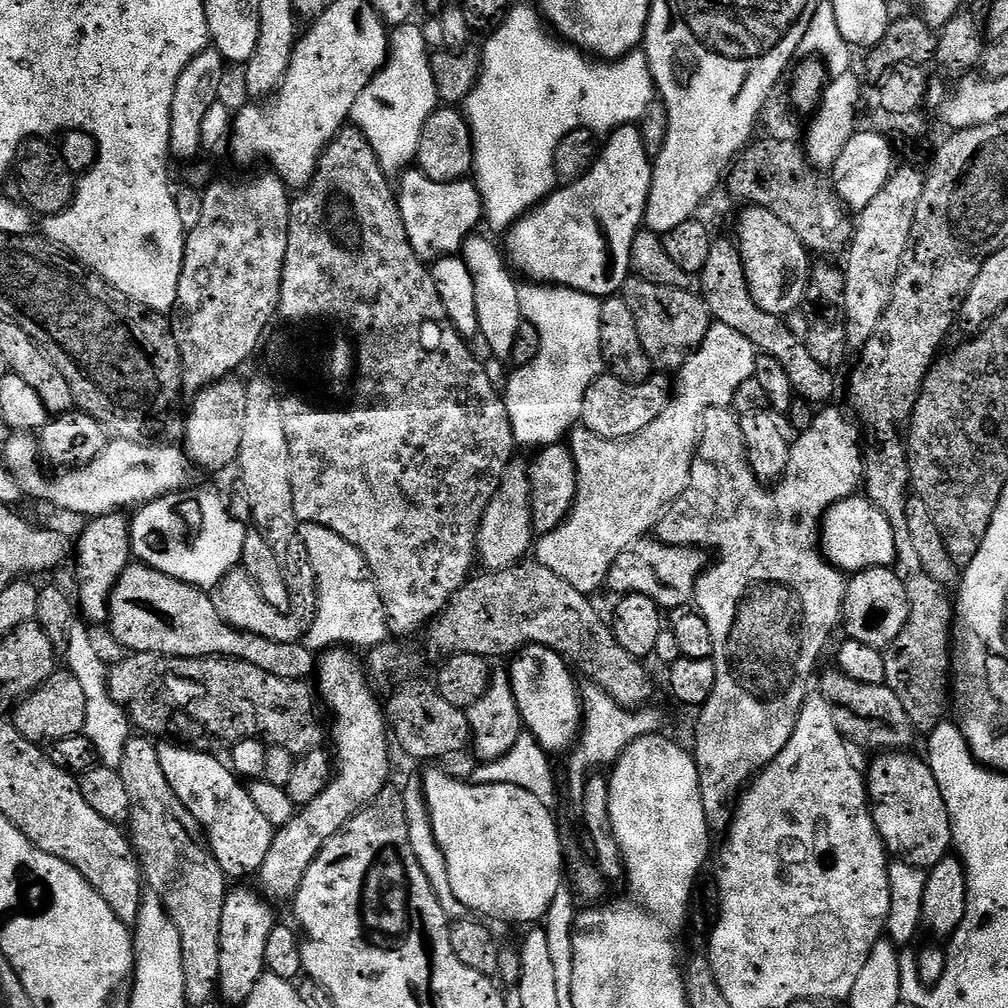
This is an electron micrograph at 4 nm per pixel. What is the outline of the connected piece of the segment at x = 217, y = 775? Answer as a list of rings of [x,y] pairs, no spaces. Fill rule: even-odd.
[[[174,742],[162,743],[157,745],[159,764],[167,774],[167,780],[180,803],[187,806],[190,814],[194,814],[194,818],[203,828],[212,857],[218,862],[225,877],[255,877],[270,851],[273,827],[266,814],[258,810],[249,789],[240,788],[241,781],[236,773],[218,757],[211,756],[208,752],[200,752],[204,750],[197,750],[192,746],[176,746],[172,744]]]

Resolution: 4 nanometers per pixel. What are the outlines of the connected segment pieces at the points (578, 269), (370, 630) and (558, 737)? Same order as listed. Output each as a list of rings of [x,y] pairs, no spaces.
[[[636,124],[616,129],[603,141],[600,157],[582,179],[557,187],[551,196],[507,229],[506,256],[511,267],[517,273],[525,272],[532,282],[573,288],[597,298],[617,295],[632,272],[632,247],[636,233],[644,224],[644,211],[648,209],[653,163],[644,144],[644,133]]]
[[[306,524],[302,531],[304,548],[308,551],[308,560],[312,563],[313,574],[316,575],[316,617],[311,617],[302,637],[304,647],[314,654],[320,654],[337,646],[371,650],[384,643],[389,639],[390,625],[366,558],[354,545],[329,528]]]
[[[541,644],[523,649],[512,662],[512,689],[525,729],[548,754],[567,753],[575,745],[582,727],[582,692],[578,684],[576,688],[573,669],[563,656]]]

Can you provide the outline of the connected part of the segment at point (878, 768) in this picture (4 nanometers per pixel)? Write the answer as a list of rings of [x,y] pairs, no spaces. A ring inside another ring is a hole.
[[[901,750],[899,752],[886,752],[877,755],[876,761],[872,764],[872,769],[866,772],[866,787],[868,789],[868,794],[871,803],[874,805],[872,808],[872,820],[876,824],[876,829],[880,835],[880,841],[884,844],[885,849],[889,857],[895,858],[897,861],[902,863],[908,863],[912,867],[921,868],[925,870],[930,870],[943,856],[949,855],[950,849],[953,847],[952,842],[952,820],[948,816],[948,811],[944,805],[944,799],[942,798],[942,790],[938,790],[938,782],[936,781],[936,776],[930,770],[927,759],[921,758],[920,760],[916,756],[908,756],[907,751]]]

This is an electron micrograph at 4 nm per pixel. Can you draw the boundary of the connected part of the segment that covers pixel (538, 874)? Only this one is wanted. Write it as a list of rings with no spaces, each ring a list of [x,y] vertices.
[[[440,766],[429,768],[432,769],[425,774],[424,780],[422,779],[424,803],[428,805],[428,817],[432,820],[434,838],[446,858],[446,866],[450,874],[450,884],[454,890],[454,896],[458,898],[458,902],[462,902],[462,906],[469,913],[481,912],[482,915],[489,916],[492,920],[505,920],[508,924],[532,926],[537,922],[543,921],[548,915],[550,904],[554,902],[554,894],[558,894],[562,890],[562,885],[566,880],[566,852],[562,844],[560,848],[560,832],[556,829],[555,818],[552,817],[554,815],[553,809],[543,805],[534,794],[528,793],[518,786],[504,784],[476,785],[464,778],[463,780],[455,780],[450,773],[443,772]]]

